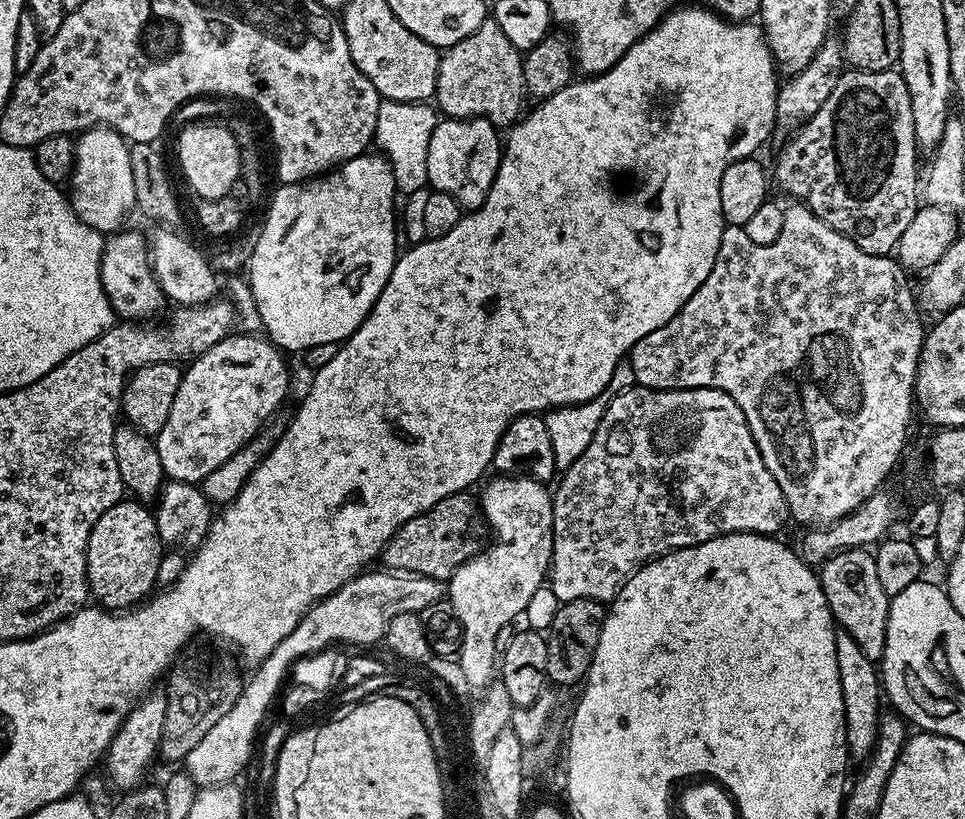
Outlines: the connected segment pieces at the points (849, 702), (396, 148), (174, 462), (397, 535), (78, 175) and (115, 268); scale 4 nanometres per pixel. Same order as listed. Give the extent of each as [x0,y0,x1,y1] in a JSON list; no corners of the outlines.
[[835,628,882,762],[374,99,437,194],[154,334,288,485],[382,490,482,582],[70,128,136,234],[100,231,166,322]]

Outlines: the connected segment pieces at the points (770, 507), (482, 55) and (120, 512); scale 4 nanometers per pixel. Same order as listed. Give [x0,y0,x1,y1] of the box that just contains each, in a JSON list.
[[550,386,789,602],[435,18,525,129],[86,499,162,610]]

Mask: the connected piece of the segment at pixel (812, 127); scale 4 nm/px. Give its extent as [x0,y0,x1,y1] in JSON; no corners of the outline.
[774,71,918,256]

